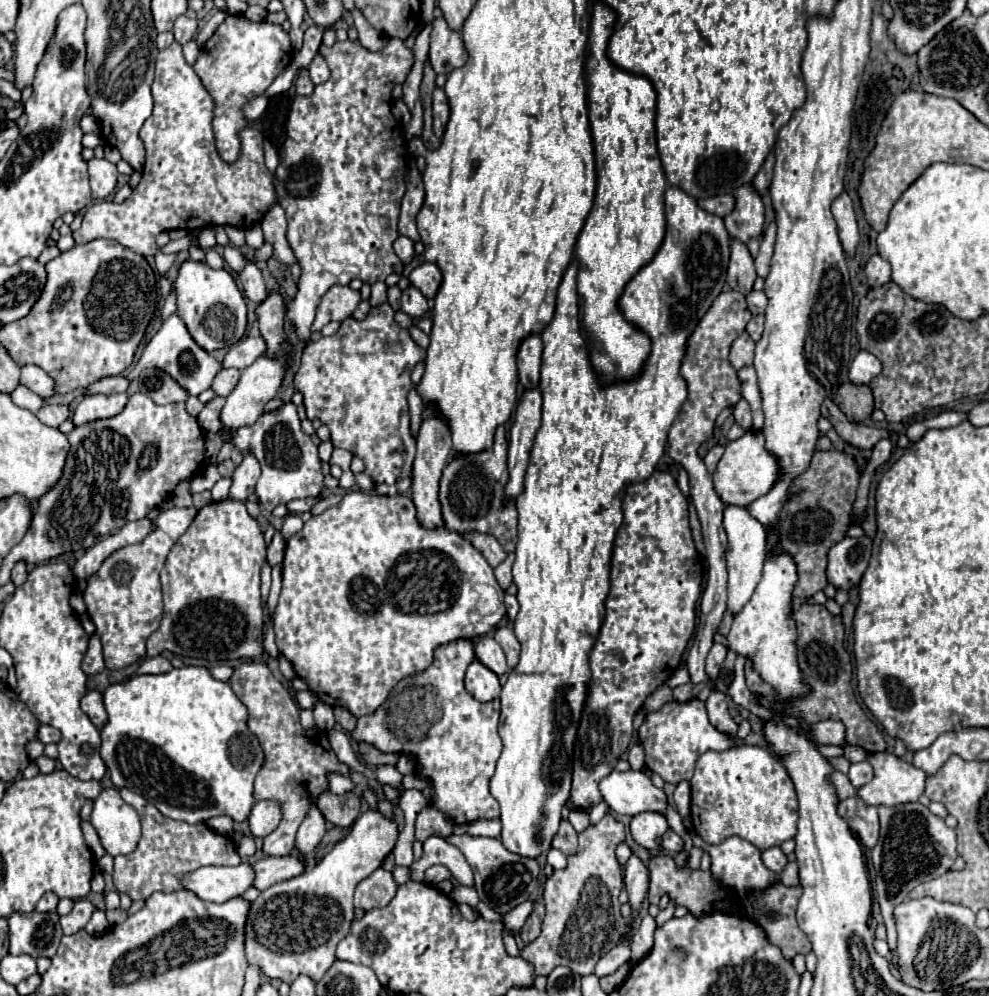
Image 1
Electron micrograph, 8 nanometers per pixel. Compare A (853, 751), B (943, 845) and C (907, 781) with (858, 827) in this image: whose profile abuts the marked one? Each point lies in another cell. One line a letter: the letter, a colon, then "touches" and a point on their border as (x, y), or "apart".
A: apart
B: touches (879, 829)
C: touches (865, 803)

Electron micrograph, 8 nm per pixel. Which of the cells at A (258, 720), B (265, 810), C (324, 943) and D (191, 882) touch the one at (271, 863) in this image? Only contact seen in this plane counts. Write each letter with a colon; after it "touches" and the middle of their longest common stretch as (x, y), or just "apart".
A: touches (280, 855)
B: apart
C: touches (283, 880)
D: touches (254, 874)

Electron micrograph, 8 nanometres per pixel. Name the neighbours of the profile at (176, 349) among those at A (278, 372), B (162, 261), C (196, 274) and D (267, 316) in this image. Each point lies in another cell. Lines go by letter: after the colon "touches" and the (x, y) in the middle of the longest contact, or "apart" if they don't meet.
A: apart
B: apart
C: touches (191, 334)
D: apart

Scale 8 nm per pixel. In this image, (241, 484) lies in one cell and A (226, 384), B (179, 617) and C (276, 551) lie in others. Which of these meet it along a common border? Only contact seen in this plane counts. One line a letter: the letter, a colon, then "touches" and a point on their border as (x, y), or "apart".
A: apart
B: touches (237, 499)
C: apart

